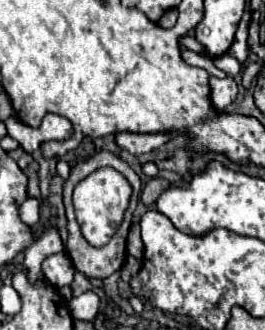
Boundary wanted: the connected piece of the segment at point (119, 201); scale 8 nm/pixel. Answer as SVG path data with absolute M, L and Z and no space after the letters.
M112 167L96 169L74 187L72 201L74 201L74 211L76 211L76 223L80 225L80 231L90 245L104 247L112 239L112 235L118 231L124 219L124 213L130 205L130 197L132 197L130 183L120 171Z

